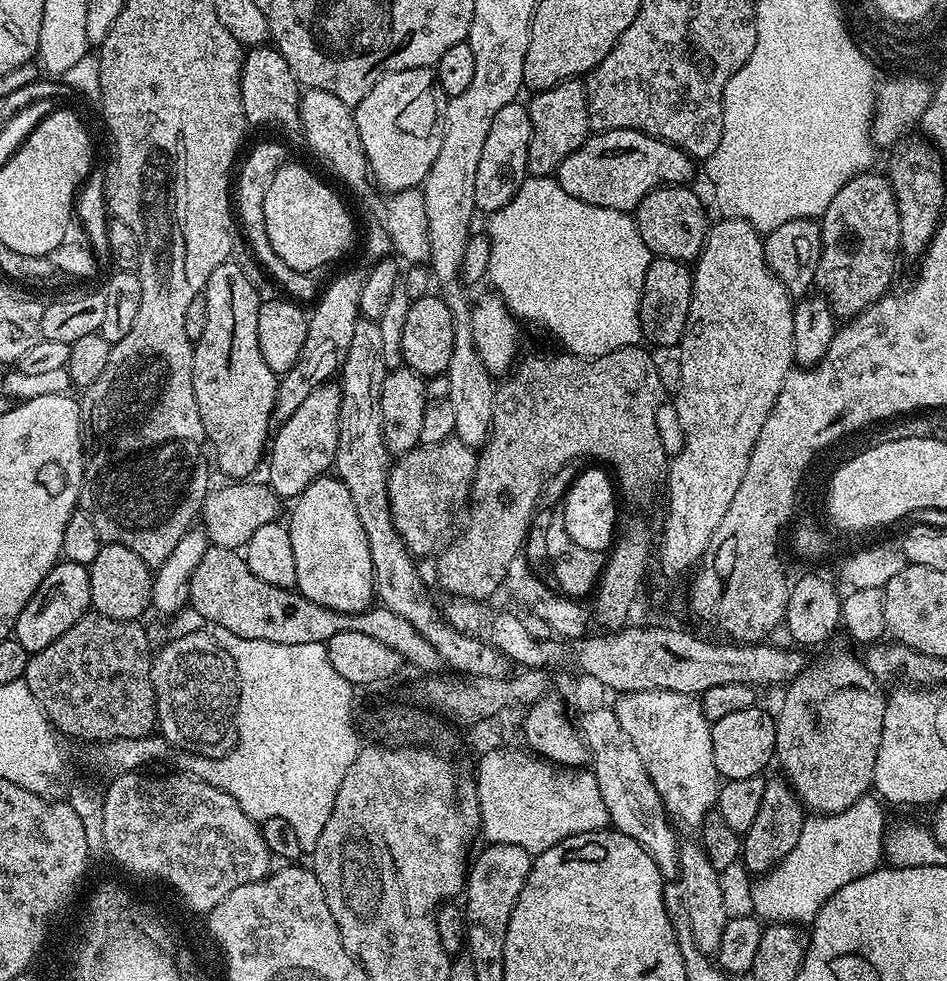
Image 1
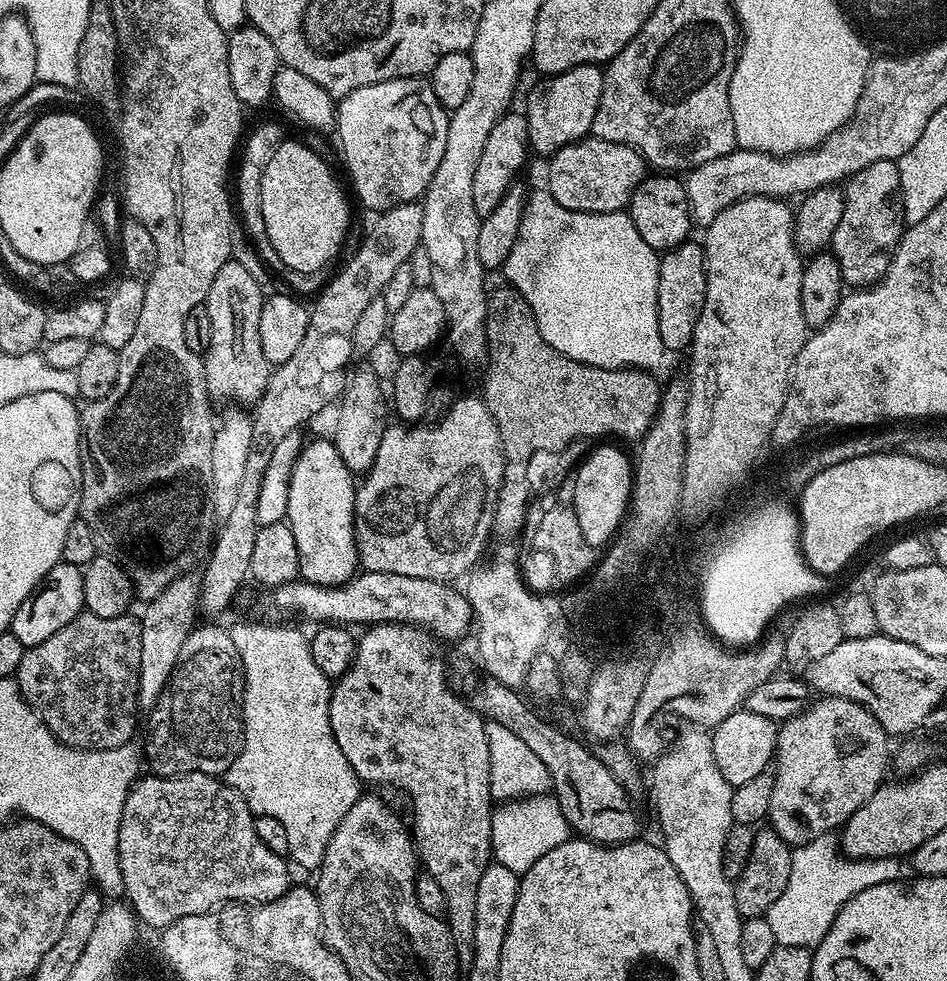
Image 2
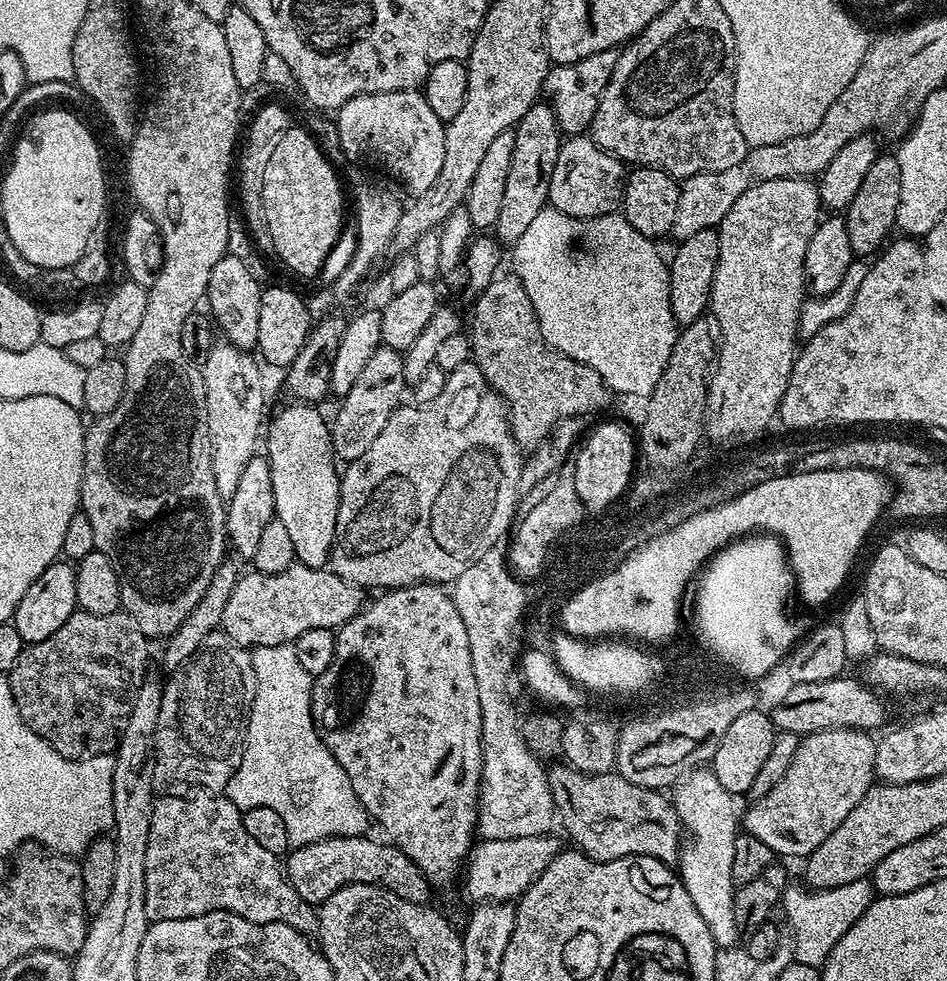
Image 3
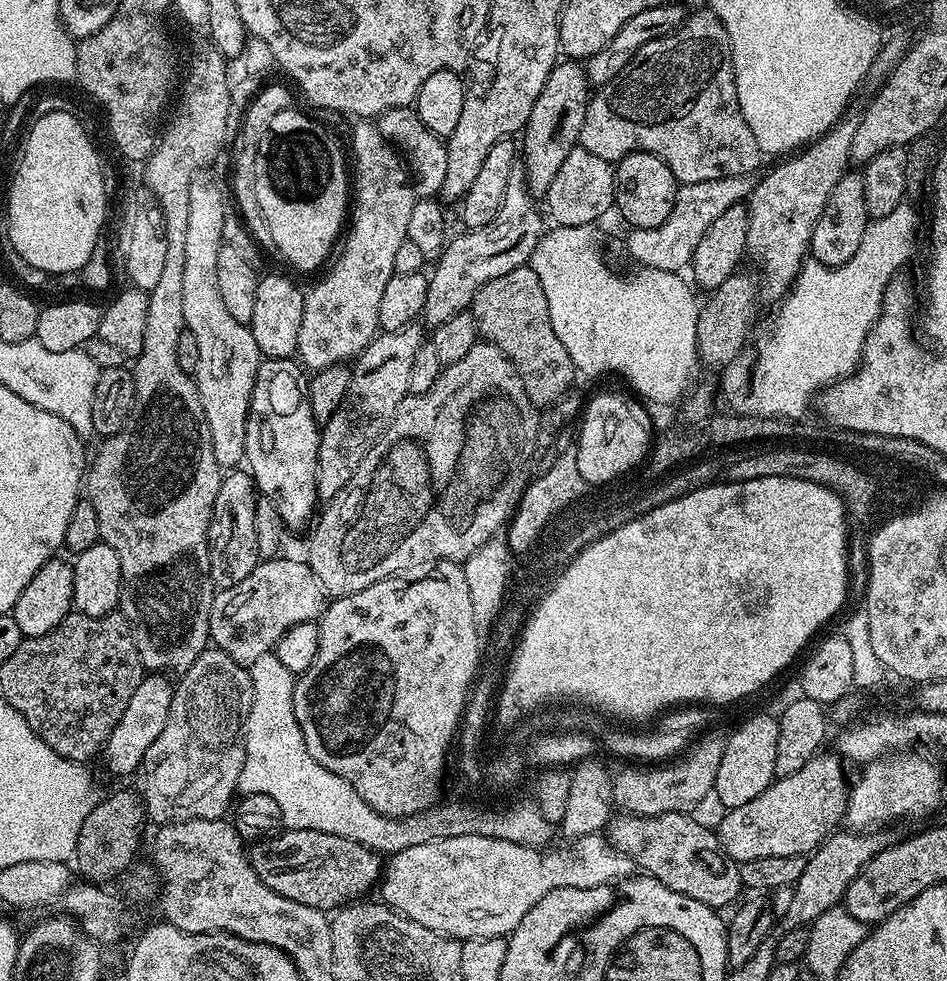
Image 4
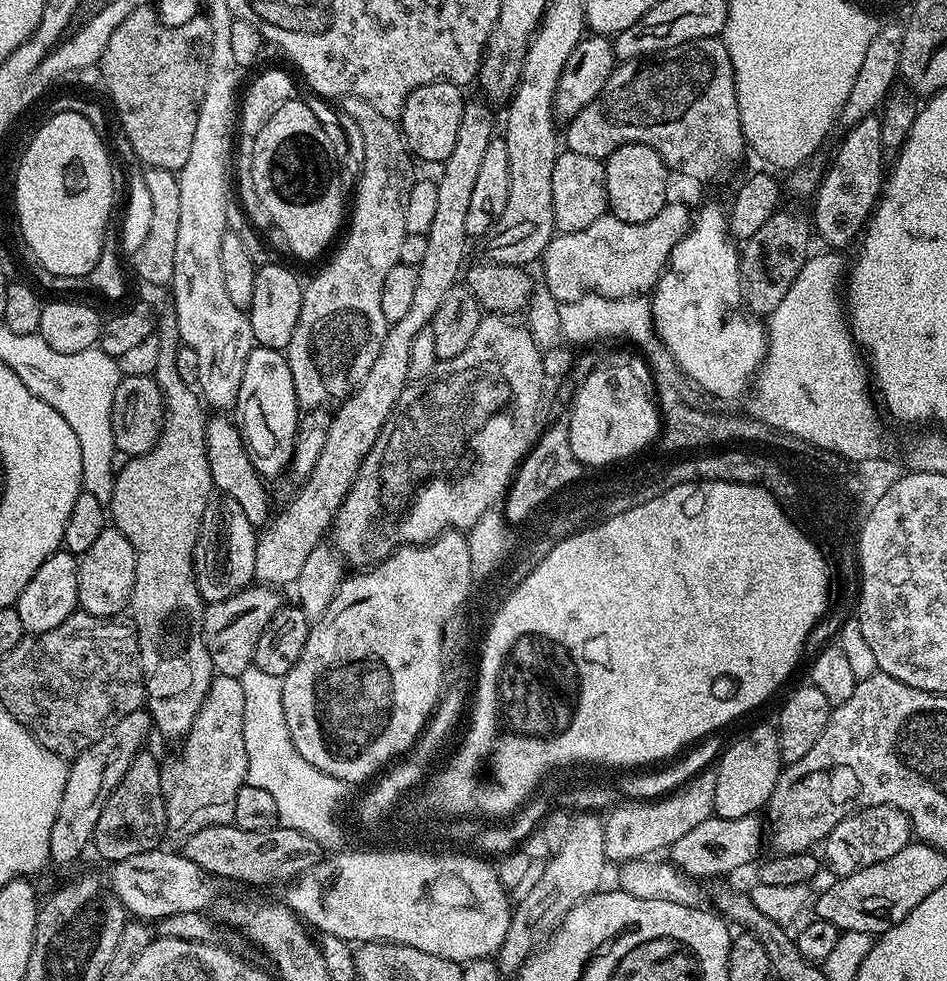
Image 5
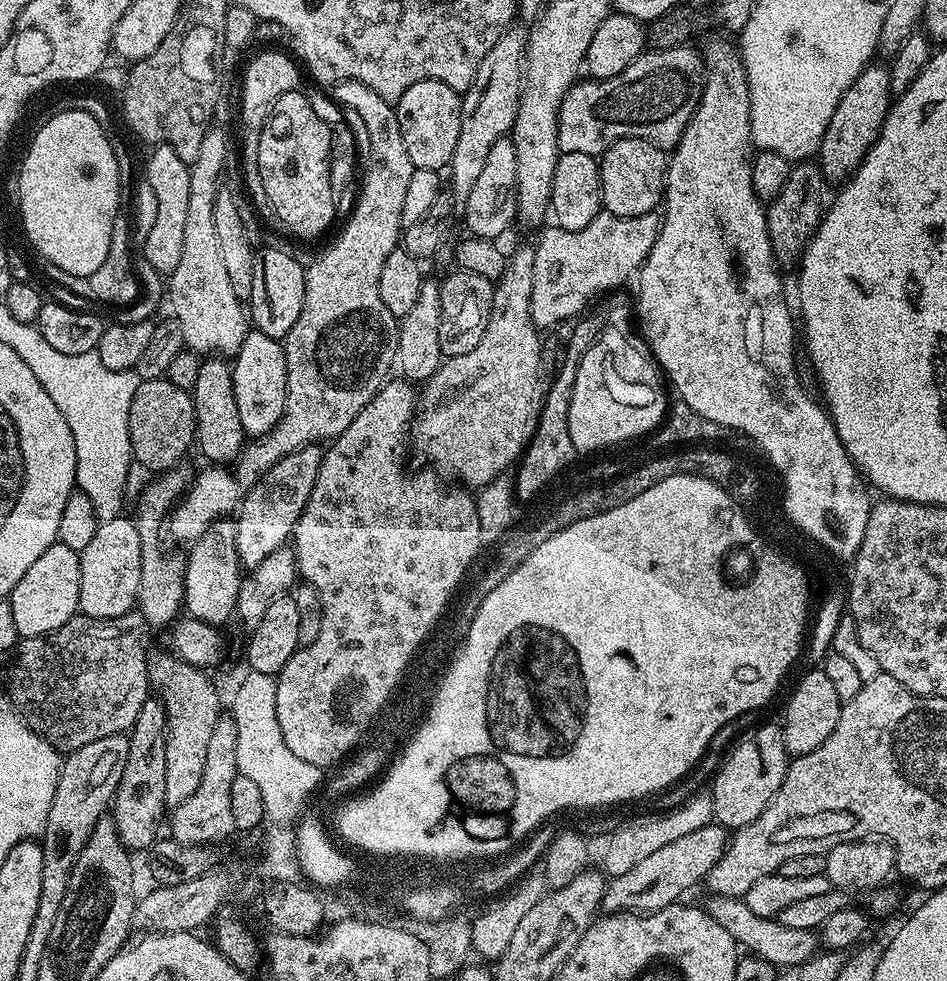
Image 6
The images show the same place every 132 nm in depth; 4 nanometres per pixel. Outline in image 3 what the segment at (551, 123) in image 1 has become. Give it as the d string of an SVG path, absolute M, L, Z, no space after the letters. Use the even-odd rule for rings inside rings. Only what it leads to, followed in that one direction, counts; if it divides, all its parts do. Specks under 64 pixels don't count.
M611 48L610 50L602 50L590 58L582 58L573 64L557 64L549 67L546 78L544 79L543 95L546 97L547 103L552 105L561 133L568 136L579 136L591 129L592 119L598 110L598 102L602 102L602 94L614 74L614 66L618 66L619 57L620 52L617 49Z

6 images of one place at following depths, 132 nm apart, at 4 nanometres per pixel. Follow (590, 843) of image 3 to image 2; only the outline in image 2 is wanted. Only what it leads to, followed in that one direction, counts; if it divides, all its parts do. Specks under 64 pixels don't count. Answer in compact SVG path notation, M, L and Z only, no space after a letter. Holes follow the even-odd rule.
M456 660L453 664L451 661L447 673L453 690L463 696L470 707L477 714L483 716L485 721L496 720L498 726L506 726L508 730L514 730L514 734L518 734L518 738L522 738L522 742L526 742L526 746L530 746L530 750L534 750L534 754L538 754L538 758L542 758L542 764L546 766L552 779L551 795L556 797L569 829L573 833L579 834L583 839L592 840L596 844L627 844L635 841L639 837L636 835L640 832L640 816L636 813L631 798L628 797L631 796L629 789L621 786L618 778L614 778L612 771L600 761L599 755L593 749L591 752L590 749L579 744L572 737L567 736L562 729L555 728L550 721L543 720L519 696L520 692L515 687L504 685L500 680L481 671L475 663L473 664L468 660Z

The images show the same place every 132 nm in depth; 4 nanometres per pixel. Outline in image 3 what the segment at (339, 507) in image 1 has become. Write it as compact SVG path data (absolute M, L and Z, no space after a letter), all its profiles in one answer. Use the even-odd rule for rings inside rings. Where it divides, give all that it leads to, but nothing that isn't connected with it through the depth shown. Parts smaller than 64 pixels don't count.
M288 402L288 405L269 419L266 424L266 459L270 478L274 486L274 502L276 503L275 519L286 526L294 545L294 554L299 563L311 568L325 567L332 559L332 543L336 537L338 522L338 502L340 501L341 473L336 472L338 461L332 450L332 433L329 421L319 412L319 407L308 402Z

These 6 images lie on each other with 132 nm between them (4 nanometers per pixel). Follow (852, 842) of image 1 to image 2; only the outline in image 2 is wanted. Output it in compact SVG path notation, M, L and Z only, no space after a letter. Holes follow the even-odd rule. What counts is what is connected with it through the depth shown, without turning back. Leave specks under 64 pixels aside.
M832 834L799 845L792 854L790 882L786 882L786 890L782 890L778 902L770 906L767 914L777 945L815 949L822 938L826 938L842 906L850 902L854 894L870 890L870 886L901 879L900 864L895 856L885 860L850 860L841 852L837 837Z

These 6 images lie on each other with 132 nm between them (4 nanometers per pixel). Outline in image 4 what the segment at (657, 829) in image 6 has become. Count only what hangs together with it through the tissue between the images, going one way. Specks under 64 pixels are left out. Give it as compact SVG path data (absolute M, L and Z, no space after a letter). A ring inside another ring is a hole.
M704 734L683 755L655 766L624 766L612 777L612 799L621 813L657 816L667 812L691 813L716 787L718 765L722 763L725 737Z

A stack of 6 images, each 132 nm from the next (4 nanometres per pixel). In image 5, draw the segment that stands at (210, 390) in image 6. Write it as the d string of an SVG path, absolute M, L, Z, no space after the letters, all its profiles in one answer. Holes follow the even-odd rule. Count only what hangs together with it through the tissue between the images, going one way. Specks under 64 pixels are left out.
M216 414L209 419L206 426L206 458L210 462L213 489L219 490L223 495L234 498L238 506L246 514L253 528L260 530L269 523L268 492L264 489L265 477L252 465L248 448L244 445L244 436L240 433L235 419L227 420L227 415Z

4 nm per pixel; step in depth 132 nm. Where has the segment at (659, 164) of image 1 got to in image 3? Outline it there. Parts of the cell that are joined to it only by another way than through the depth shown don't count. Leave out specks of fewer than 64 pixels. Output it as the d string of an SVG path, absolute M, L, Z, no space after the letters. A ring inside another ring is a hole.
M591 135L568 136L558 150L554 174L550 174L548 204L557 208L562 214L570 214L579 220L610 216L621 207L625 179L624 161L599 148L592 141Z

